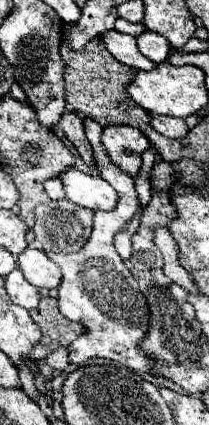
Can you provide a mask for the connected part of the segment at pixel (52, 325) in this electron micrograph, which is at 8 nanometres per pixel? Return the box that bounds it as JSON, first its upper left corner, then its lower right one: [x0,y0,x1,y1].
[30,296,86,360]

